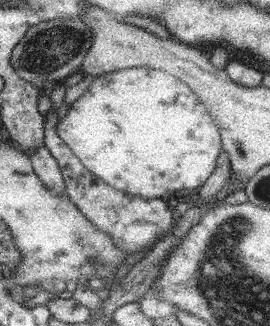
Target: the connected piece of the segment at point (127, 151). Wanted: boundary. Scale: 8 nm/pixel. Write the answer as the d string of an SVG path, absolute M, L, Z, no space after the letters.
M146 66L93 76L85 92L63 108L56 129L72 153L96 177L144 200L196 191L211 175L220 153L219 126L207 106L173 75Z

